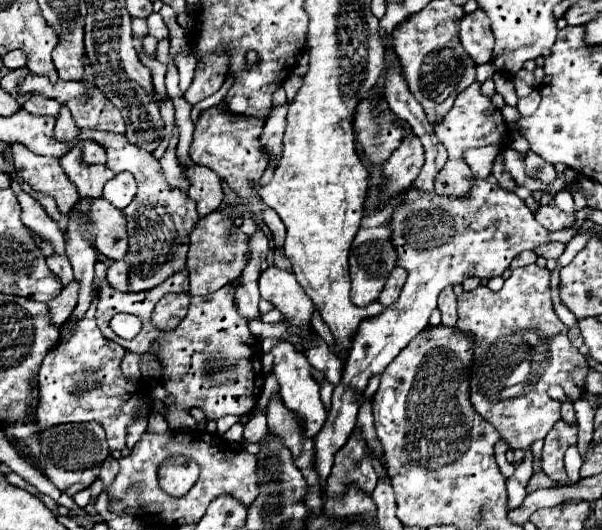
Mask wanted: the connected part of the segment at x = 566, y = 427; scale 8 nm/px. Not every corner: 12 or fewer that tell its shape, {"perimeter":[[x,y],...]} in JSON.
{"perimeter":[[560,419],[544,437],[544,473],[568,483],[564,453],[578,425]]}

